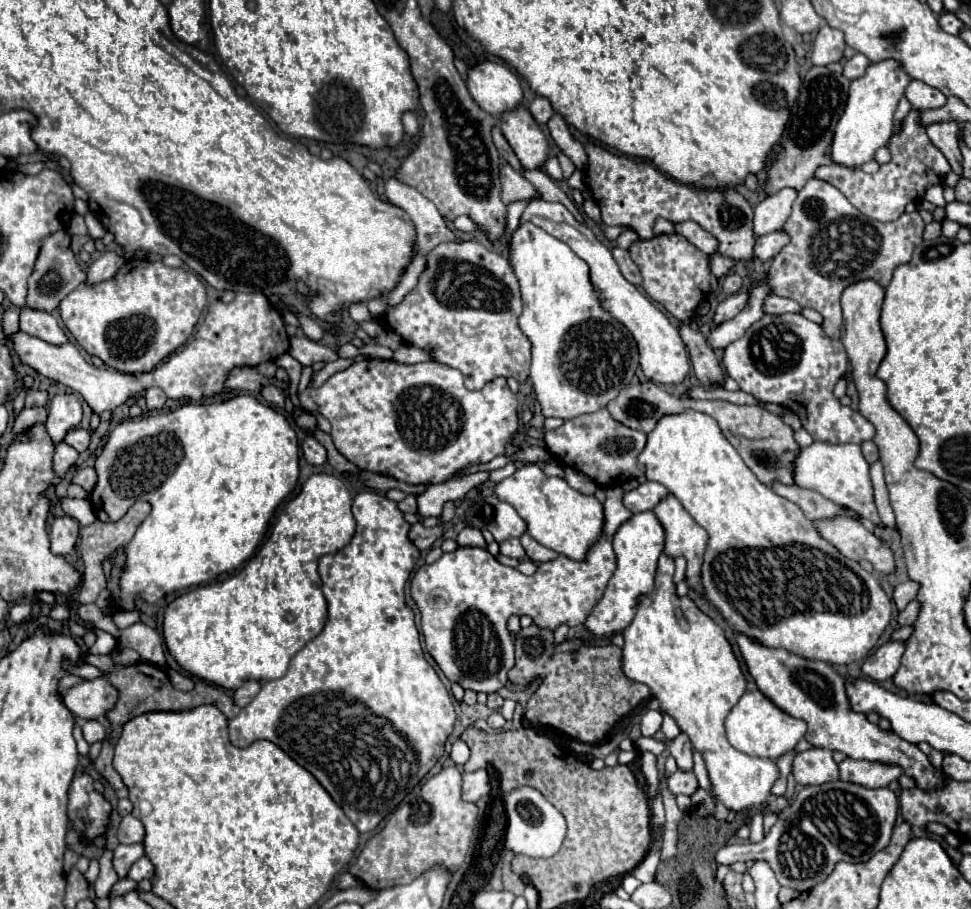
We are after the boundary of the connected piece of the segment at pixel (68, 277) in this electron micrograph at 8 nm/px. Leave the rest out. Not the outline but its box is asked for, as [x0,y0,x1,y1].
[28,230,86,312]

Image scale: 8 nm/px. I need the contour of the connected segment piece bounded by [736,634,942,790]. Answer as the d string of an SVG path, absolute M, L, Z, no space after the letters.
M736 634L742 658L754 678L758 690L772 700L786 714L806 720L808 730L805 739L816 748L840 750L854 760L874 760L884 764L898 764L908 776L912 776L922 790L930 790L942 784L938 770L930 764L926 754L910 742L904 742L892 730L882 732L876 724L870 724L864 714L850 710L846 698L844 678L828 664L820 660L808 660L782 648L768 648L746 634Z

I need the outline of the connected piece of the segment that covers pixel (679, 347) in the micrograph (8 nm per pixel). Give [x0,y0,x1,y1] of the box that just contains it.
[520,198,690,384]

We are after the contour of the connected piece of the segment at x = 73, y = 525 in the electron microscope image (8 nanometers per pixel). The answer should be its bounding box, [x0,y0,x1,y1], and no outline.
[50,516,80,556]

